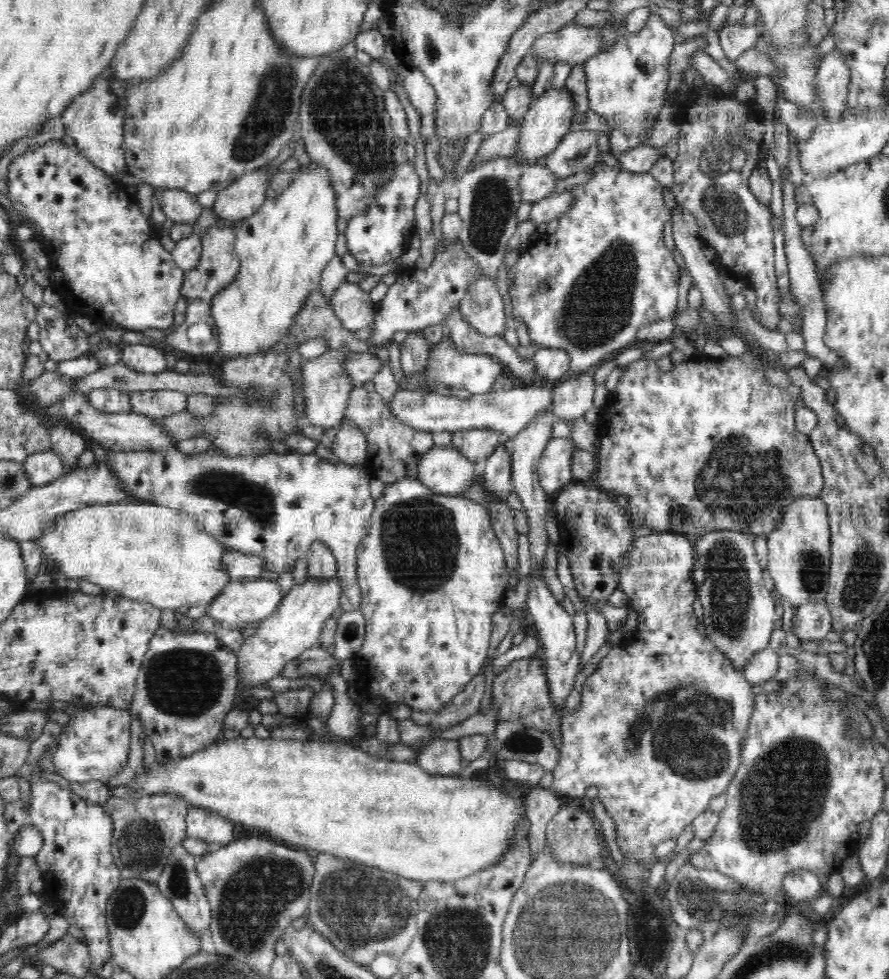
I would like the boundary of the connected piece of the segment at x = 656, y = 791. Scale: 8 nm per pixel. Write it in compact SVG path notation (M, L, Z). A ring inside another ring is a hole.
M661 531L635 538L629 552L625 553L618 587L626 593L628 606L638 612L637 630L627 642L622 643L621 647L609 652L598 662L595 672L588 676L583 684L581 703L573 711L565 712L560 725L562 746L559 752L559 763L552 771L554 780L550 788L556 794L567 795L579 802L584 798L584 793L590 786L598 788L598 798L604 805L603 809L616 823L616 844L619 846L620 852L623 856L631 856L639 864L643 864L643 868L645 868L643 876L649 876L650 870L658 862L658 857L654 855L654 848L669 838L677 839L696 816L709 809L710 800L724 794L728 788L741 761L741 748L749 727L750 715L754 710L757 692L757 688L746 681L743 672L737 666L733 666L733 662L712 641L702 636L698 631L698 619L694 614L694 602L696 602L698 592L693 581L694 566L694 546L685 534Z

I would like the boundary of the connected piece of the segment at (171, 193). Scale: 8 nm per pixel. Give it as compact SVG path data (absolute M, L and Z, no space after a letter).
M155 190L155 200L158 201L165 215L175 224L196 225L198 216L202 214L202 206L197 196L180 190Z

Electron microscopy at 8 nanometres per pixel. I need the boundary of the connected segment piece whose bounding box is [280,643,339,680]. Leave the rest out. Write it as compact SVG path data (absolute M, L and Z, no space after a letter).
M317 643L304 650L294 661L288 662L282 668L280 676L291 680L314 675L328 680L336 666L339 666L339 661L334 659L329 650Z

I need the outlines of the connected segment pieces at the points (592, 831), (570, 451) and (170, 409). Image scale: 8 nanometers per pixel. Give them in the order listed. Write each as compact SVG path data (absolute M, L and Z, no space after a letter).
M564 804L563 807L558 810L558 813L550 819L547 824L546 830L546 842L555 856L557 862L561 864L575 864L575 866L592 866L594 860L602 859L602 846L600 846L600 840L598 840L598 834L596 834L596 828L592 823L590 814L585 812L578 804Z
M551 437L538 464L540 485L549 494L560 490L573 480L572 458L578 450L576 443L566 438Z
M177 390L134 391L129 393L131 410L153 419L185 413L188 394Z

